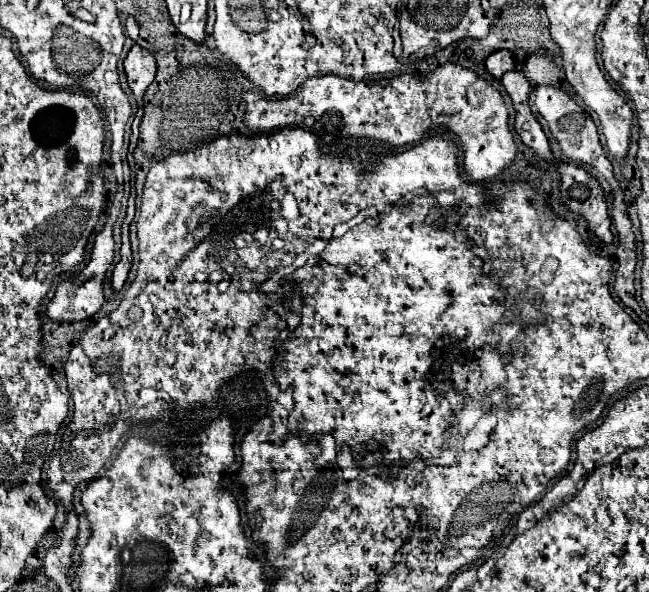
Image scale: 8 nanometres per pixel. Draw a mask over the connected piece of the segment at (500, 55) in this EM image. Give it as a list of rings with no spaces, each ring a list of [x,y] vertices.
[[[497,50],[497,52],[493,52],[487,60],[485,60],[485,68],[487,68],[487,72],[493,76],[493,78],[501,78],[505,72],[509,72],[509,70],[519,70],[521,66],[519,66],[519,62],[515,60],[515,56],[511,54],[511,52],[507,52],[507,50]]]

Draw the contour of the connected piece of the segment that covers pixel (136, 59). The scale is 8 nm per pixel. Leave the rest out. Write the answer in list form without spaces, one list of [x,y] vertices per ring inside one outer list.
[[[133,44],[131,52],[127,54],[127,58],[123,62],[123,68],[127,74],[127,84],[135,96],[135,102],[141,108],[143,106],[143,94],[155,78],[155,70],[157,70],[155,58],[145,48],[141,48],[139,44]]]

